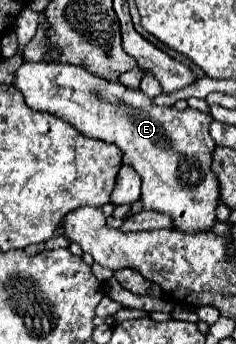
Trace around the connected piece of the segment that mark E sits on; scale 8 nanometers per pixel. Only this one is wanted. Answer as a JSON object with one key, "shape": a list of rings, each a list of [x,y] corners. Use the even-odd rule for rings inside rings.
{"shape":[[[24,62],[16,72],[16,84],[30,108],[40,112],[50,112],[66,122],[70,122],[76,130],[80,130],[88,138],[96,138],[108,144],[116,144],[122,150],[122,162],[132,164],[134,170],[142,178],[142,204],[144,210],[156,210],[170,214],[174,220],[174,228],[182,232],[204,232],[210,230],[216,222],[216,200],[220,198],[218,180],[210,168],[212,152],[216,148],[214,140],[208,134],[208,126],[212,122],[210,114],[202,114],[194,108],[186,108],[178,112],[172,108],[162,108],[152,102],[140,90],[132,90],[122,86],[120,82],[108,82],[100,76],[90,74],[82,66],[72,64],[30,64]]]}

